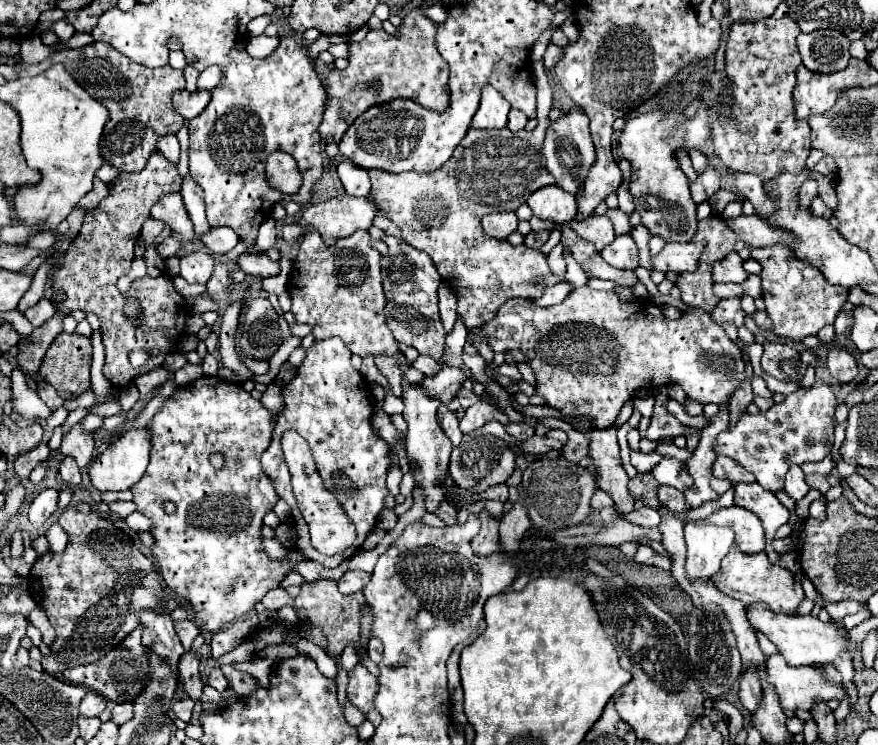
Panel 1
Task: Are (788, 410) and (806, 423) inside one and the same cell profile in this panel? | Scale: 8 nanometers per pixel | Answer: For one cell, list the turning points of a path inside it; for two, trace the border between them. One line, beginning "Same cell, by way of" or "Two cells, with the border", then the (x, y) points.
Same cell, by way of (796, 415)

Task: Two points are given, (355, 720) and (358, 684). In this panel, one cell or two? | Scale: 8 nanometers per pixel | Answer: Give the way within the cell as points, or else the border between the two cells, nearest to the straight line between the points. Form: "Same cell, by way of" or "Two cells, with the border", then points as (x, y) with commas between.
Two cells, with the border (348, 700), (351, 703), (353, 703), (353, 705), (355, 705), (357, 709), (360, 709), (365, 714)

